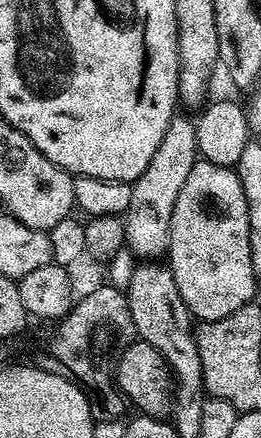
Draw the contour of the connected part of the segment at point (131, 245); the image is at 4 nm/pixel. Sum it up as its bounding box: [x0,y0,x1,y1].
[124,114,199,258]

